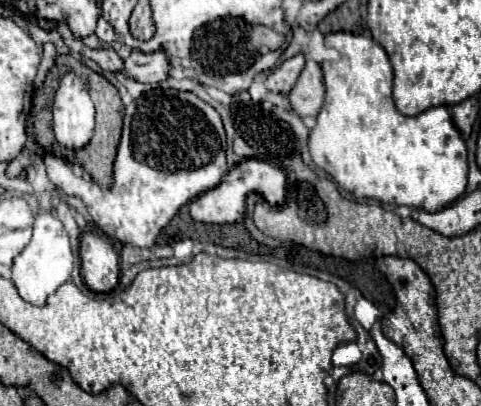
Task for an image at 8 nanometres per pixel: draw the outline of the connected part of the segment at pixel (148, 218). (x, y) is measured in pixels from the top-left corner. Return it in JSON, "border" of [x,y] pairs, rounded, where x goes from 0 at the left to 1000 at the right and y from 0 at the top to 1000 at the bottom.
{"border":[[[318,217],[301,232],[293,232],[272,261],[260,271],[256,291],[256,335],[239,389],[239,424],[235,424],[235,463],[210,468],[206,453],[198,453],[185,433],[156,433],[148,409],[119,384],[94,379],[89,399],[98,409],[102,443],[131,468],[139,483],[164,483],[185,507],[185,532],[198,547],[206,576],[231,581],[239,596],[268,596],[272,606],[289,611],[314,611],[335,567],[351,552],[351,542],[368,527],[368,517],[401,493],[405,483],[447,463],[459,438],[476,424],[468,399],[468,320],[455,276],[410,241],[397,227],[372,227],[372,222],[339,222]]]}

